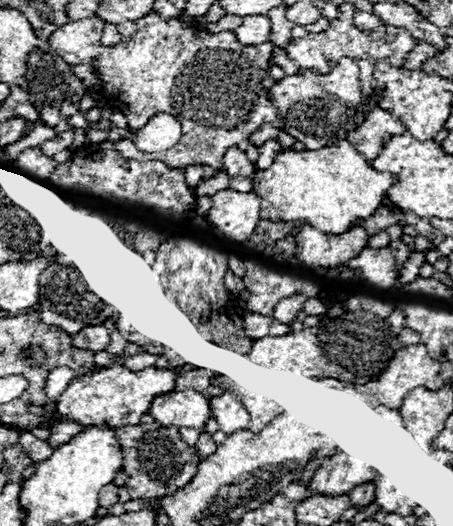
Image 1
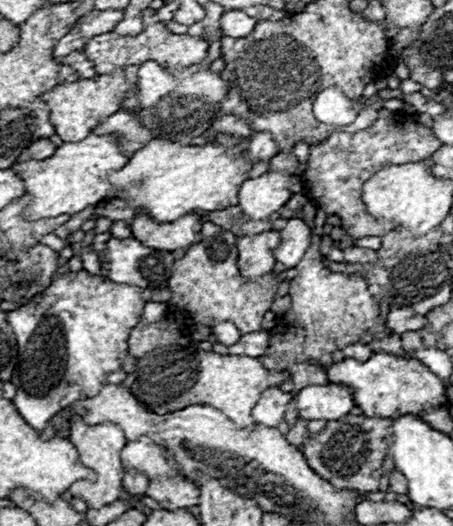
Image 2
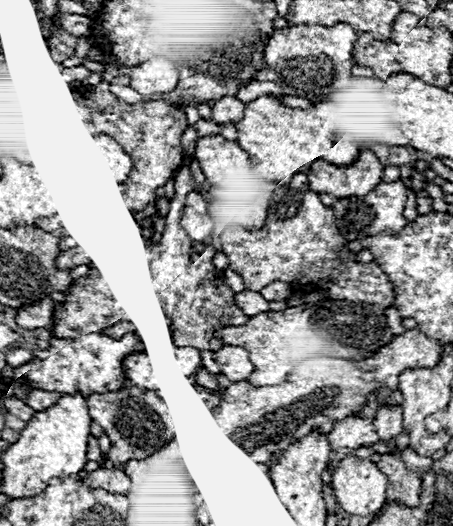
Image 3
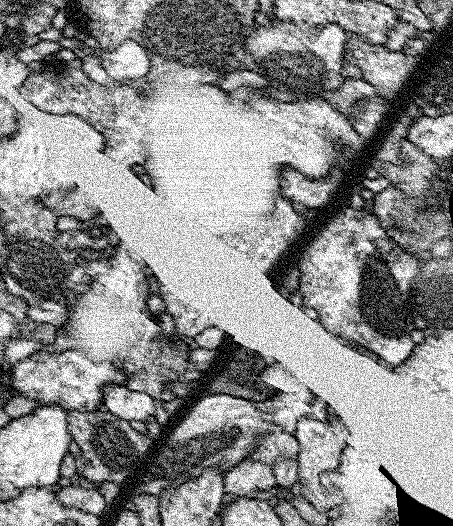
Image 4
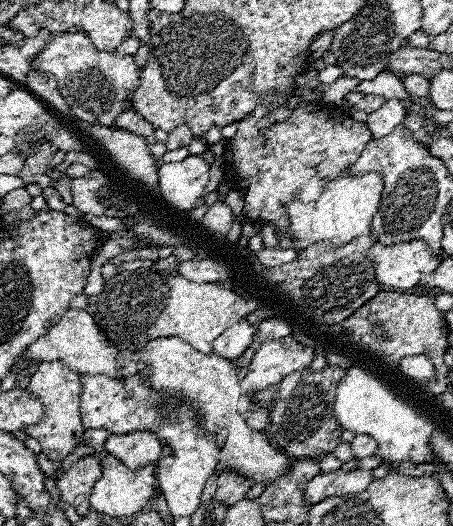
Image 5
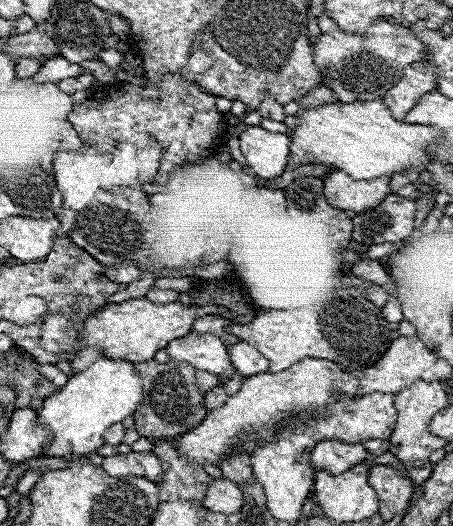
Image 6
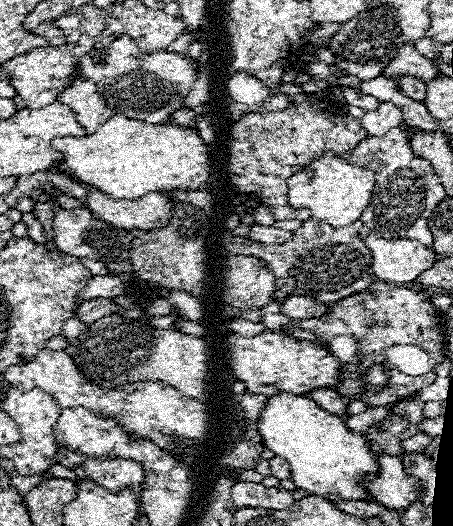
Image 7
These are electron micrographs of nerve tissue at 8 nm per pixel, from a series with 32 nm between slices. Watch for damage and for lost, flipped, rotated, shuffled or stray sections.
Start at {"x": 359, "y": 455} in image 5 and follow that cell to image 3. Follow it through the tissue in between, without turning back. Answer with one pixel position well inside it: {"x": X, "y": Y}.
{"x": 94, "y": 454}

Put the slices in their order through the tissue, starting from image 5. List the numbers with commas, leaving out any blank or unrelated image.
5, 6, 7, 1, 2, 4, 3

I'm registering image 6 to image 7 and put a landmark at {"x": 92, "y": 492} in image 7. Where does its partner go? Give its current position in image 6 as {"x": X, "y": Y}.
{"x": 354, "y": 475}

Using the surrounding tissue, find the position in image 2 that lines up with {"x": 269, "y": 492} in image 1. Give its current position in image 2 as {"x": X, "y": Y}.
{"x": 227, "y": 478}

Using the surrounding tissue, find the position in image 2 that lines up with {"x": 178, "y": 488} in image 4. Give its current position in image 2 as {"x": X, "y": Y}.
{"x": 242, "y": 501}

